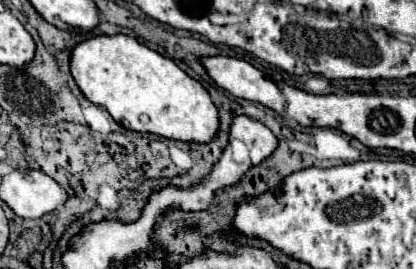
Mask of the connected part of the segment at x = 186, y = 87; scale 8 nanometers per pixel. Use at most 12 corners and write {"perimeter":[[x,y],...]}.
{"perimeter":[[136,37],[70,53],[84,97],[126,129],[212,141],[218,109]]}

